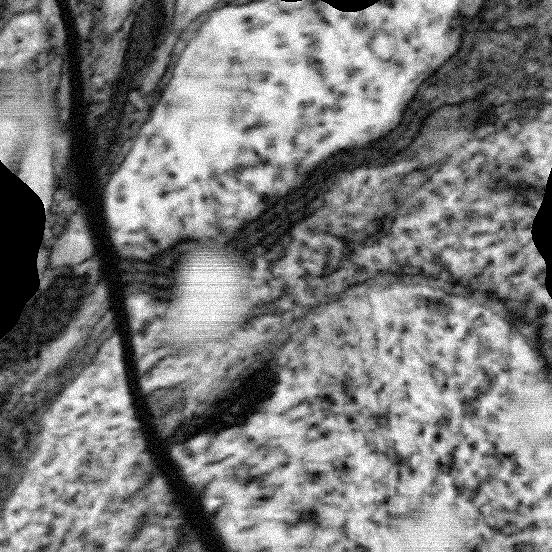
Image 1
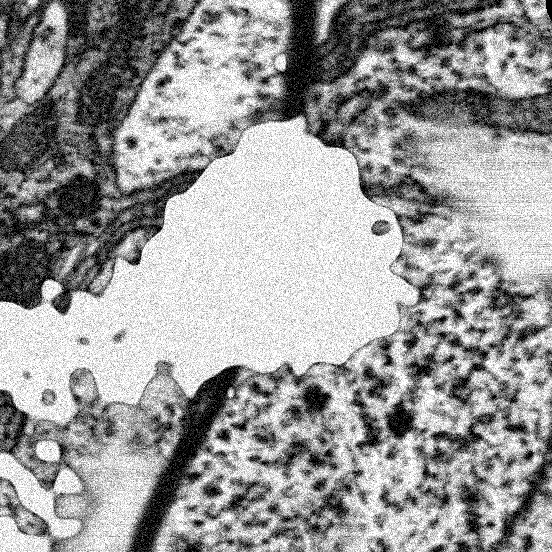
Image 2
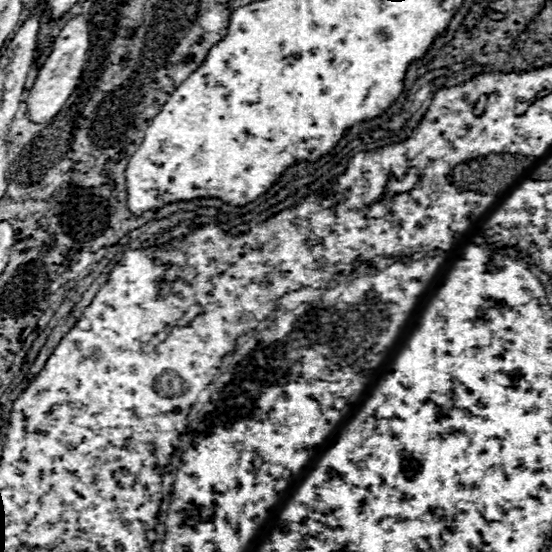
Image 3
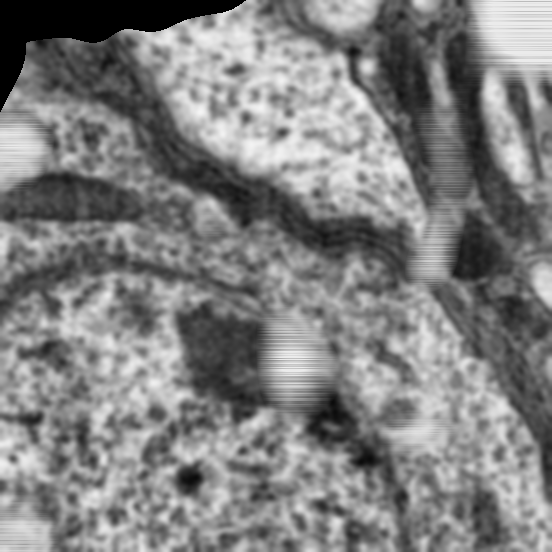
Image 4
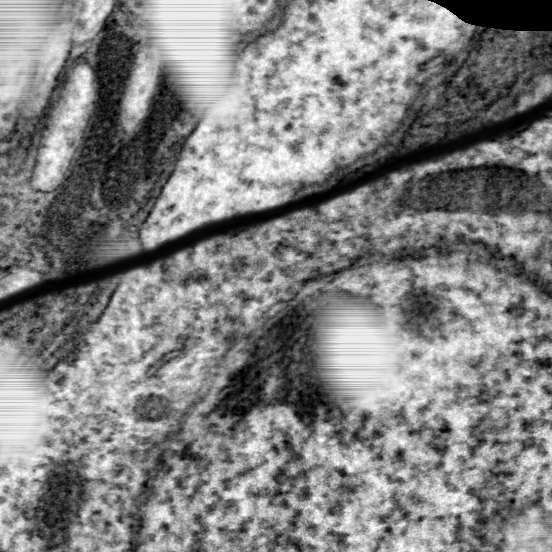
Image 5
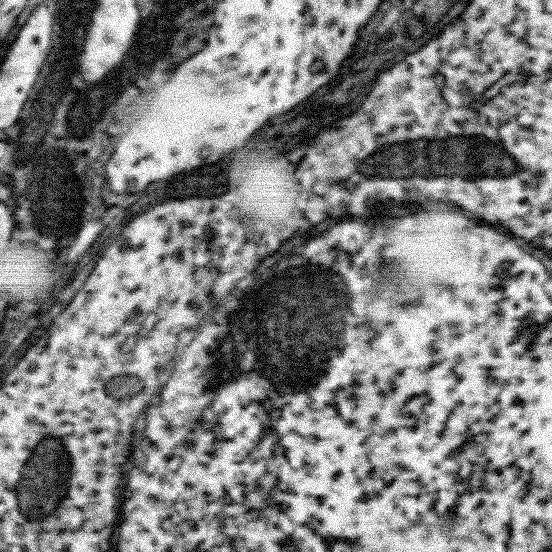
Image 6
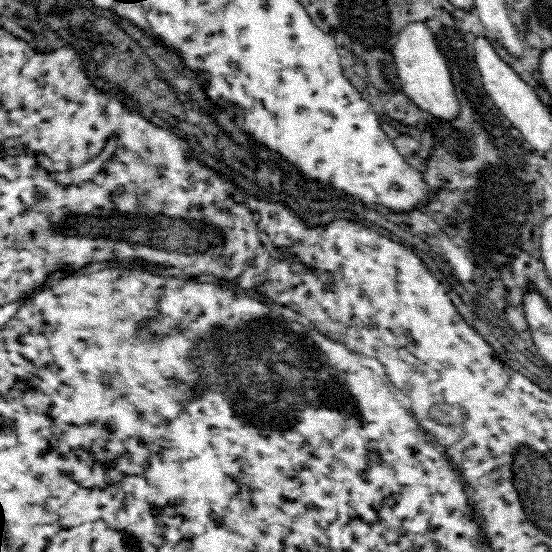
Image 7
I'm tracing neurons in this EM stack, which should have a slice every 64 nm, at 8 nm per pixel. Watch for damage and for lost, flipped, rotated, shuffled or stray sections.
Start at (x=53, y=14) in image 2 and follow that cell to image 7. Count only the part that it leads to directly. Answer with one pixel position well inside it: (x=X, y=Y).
(x=517, y=101)

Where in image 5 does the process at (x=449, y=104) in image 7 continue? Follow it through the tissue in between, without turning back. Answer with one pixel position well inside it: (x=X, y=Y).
(x=142, y=86)

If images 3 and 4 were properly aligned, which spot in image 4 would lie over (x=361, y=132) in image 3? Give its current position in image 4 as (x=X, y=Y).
(x=205, y=175)

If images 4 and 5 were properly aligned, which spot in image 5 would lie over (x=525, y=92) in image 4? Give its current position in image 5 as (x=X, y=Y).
(x=51, y=93)

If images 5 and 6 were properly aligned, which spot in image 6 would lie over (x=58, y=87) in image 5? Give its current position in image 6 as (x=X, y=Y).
(x=19, y=33)

